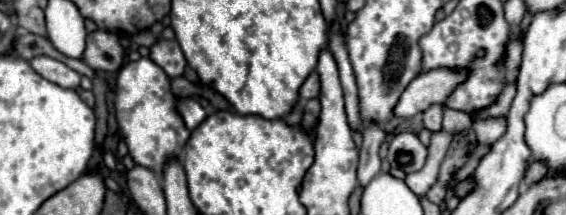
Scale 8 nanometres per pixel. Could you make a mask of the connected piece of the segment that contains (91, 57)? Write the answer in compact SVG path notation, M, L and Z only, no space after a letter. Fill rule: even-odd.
M94 30L86 38L84 62L100 72L116 72L124 62L124 50L118 36L106 30Z

